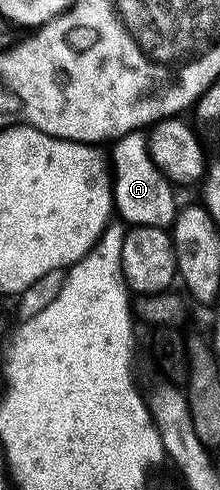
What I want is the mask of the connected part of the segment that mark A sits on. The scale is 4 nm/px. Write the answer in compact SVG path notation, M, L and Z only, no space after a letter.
M139 131L125 134L123 138L116 140L113 144L113 151L109 153L109 164L111 168L111 178L113 181L113 203L116 214L121 215L130 226L142 227L163 227L170 228L176 219L179 207L175 205L172 188L167 187L167 183L161 171L150 157L148 138Z

